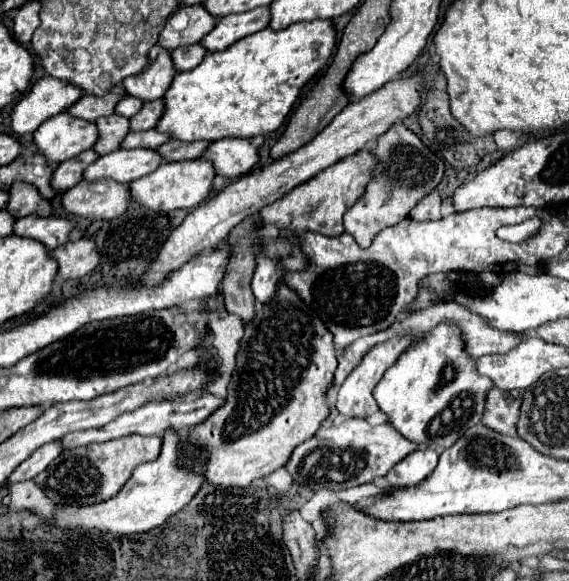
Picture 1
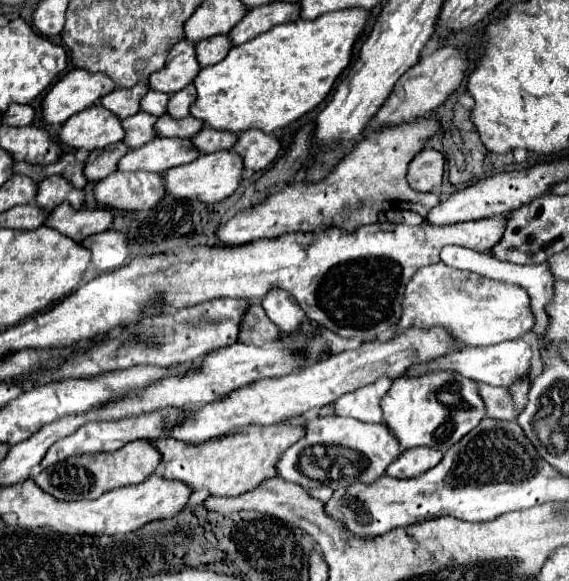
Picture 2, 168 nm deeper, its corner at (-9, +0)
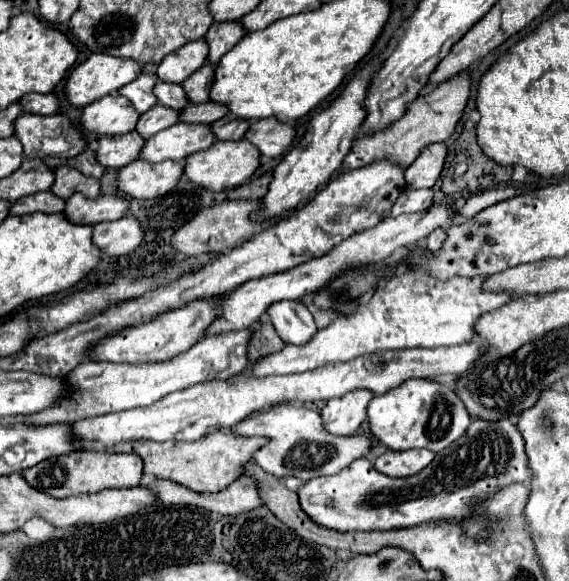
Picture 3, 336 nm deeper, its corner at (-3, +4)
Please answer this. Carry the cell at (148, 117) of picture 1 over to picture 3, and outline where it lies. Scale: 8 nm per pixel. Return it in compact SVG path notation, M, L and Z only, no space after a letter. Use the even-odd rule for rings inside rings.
M205 62L197 72L193 72L187 82L183 82L183 90L187 94L187 100L193 102L193 104L199 104L199 102L207 102L207 94L209 94L209 84L211 84L211 74L213 74L215 66Z

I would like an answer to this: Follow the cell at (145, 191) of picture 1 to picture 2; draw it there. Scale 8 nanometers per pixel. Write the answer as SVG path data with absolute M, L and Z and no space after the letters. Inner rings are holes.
M223 150L223 152L203 154L189 164L167 170L165 180L167 180L167 192L175 198L189 198L199 202L221 202L237 190L237 186L241 184L241 174L243 174L243 158L233 150Z

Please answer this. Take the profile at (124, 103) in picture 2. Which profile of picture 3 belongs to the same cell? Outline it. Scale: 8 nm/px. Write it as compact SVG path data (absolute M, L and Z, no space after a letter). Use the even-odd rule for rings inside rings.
M141 72L133 82L125 84L123 88L119 88L119 94L125 96L139 114L143 114L143 112L147 112L151 106L157 104L157 102L155 102L155 96L151 94L151 90L153 90L153 86L157 84L157 80L159 80L159 78L157 78L153 72Z

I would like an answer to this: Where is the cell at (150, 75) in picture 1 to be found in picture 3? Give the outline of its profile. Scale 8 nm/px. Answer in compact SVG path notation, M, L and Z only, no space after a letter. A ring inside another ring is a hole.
M195 40L187 42L179 50L167 54L167 58L161 60L157 66L157 76L161 82L171 82L171 84L181 84L185 78L189 78L197 68L203 66L207 58L207 42Z

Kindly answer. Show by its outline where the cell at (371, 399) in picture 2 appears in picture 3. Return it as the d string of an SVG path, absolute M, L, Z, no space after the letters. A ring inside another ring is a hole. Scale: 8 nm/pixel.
M351 390L341 398L327 400L321 410L323 424L331 434L351 436L367 420L367 406L371 400L371 390Z

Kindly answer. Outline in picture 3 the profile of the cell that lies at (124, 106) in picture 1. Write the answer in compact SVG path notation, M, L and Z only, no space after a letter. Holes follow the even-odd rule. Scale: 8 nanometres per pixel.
M159 82L153 90L155 98L159 104L169 106L169 108L183 108L187 106L187 98L183 98L183 88L179 84L167 84L167 82Z

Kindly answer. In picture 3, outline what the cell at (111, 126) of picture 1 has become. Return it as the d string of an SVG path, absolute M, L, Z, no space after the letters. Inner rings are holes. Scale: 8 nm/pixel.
M155 104L151 110L147 110L145 114L139 116L135 132L141 134L143 138L149 138L149 136L153 136L153 134L169 128L169 126L175 124L175 122L179 122L177 110L171 110L171 108L167 108L167 106Z

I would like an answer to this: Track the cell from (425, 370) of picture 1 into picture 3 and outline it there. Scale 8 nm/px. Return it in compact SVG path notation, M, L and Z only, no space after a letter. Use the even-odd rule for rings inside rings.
M407 380L387 394L379 394L369 402L369 428L371 434L391 450L427 448L431 452L441 452L471 424L471 414L463 406L459 394L435 380Z

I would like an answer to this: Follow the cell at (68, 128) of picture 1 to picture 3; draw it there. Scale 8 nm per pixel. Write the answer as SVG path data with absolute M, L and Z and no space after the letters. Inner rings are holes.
M111 94L85 106L79 118L79 126L87 134L117 136L135 130L137 118L139 114L123 96Z

